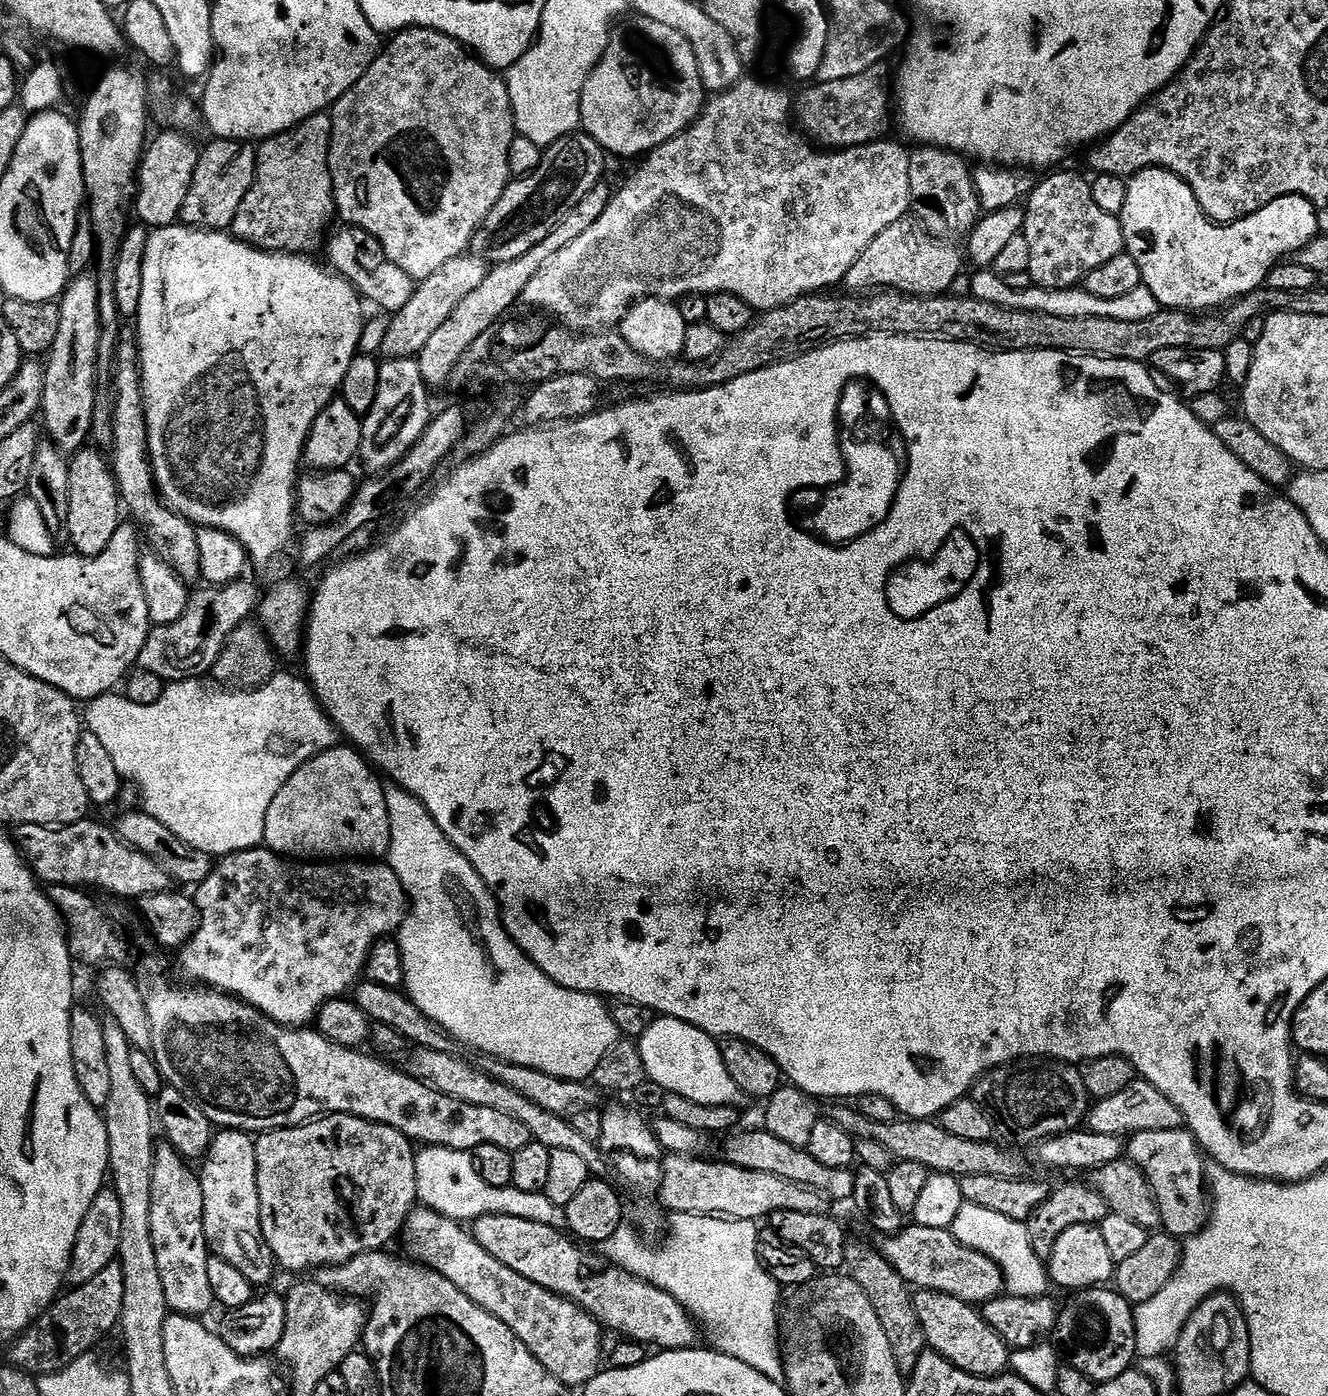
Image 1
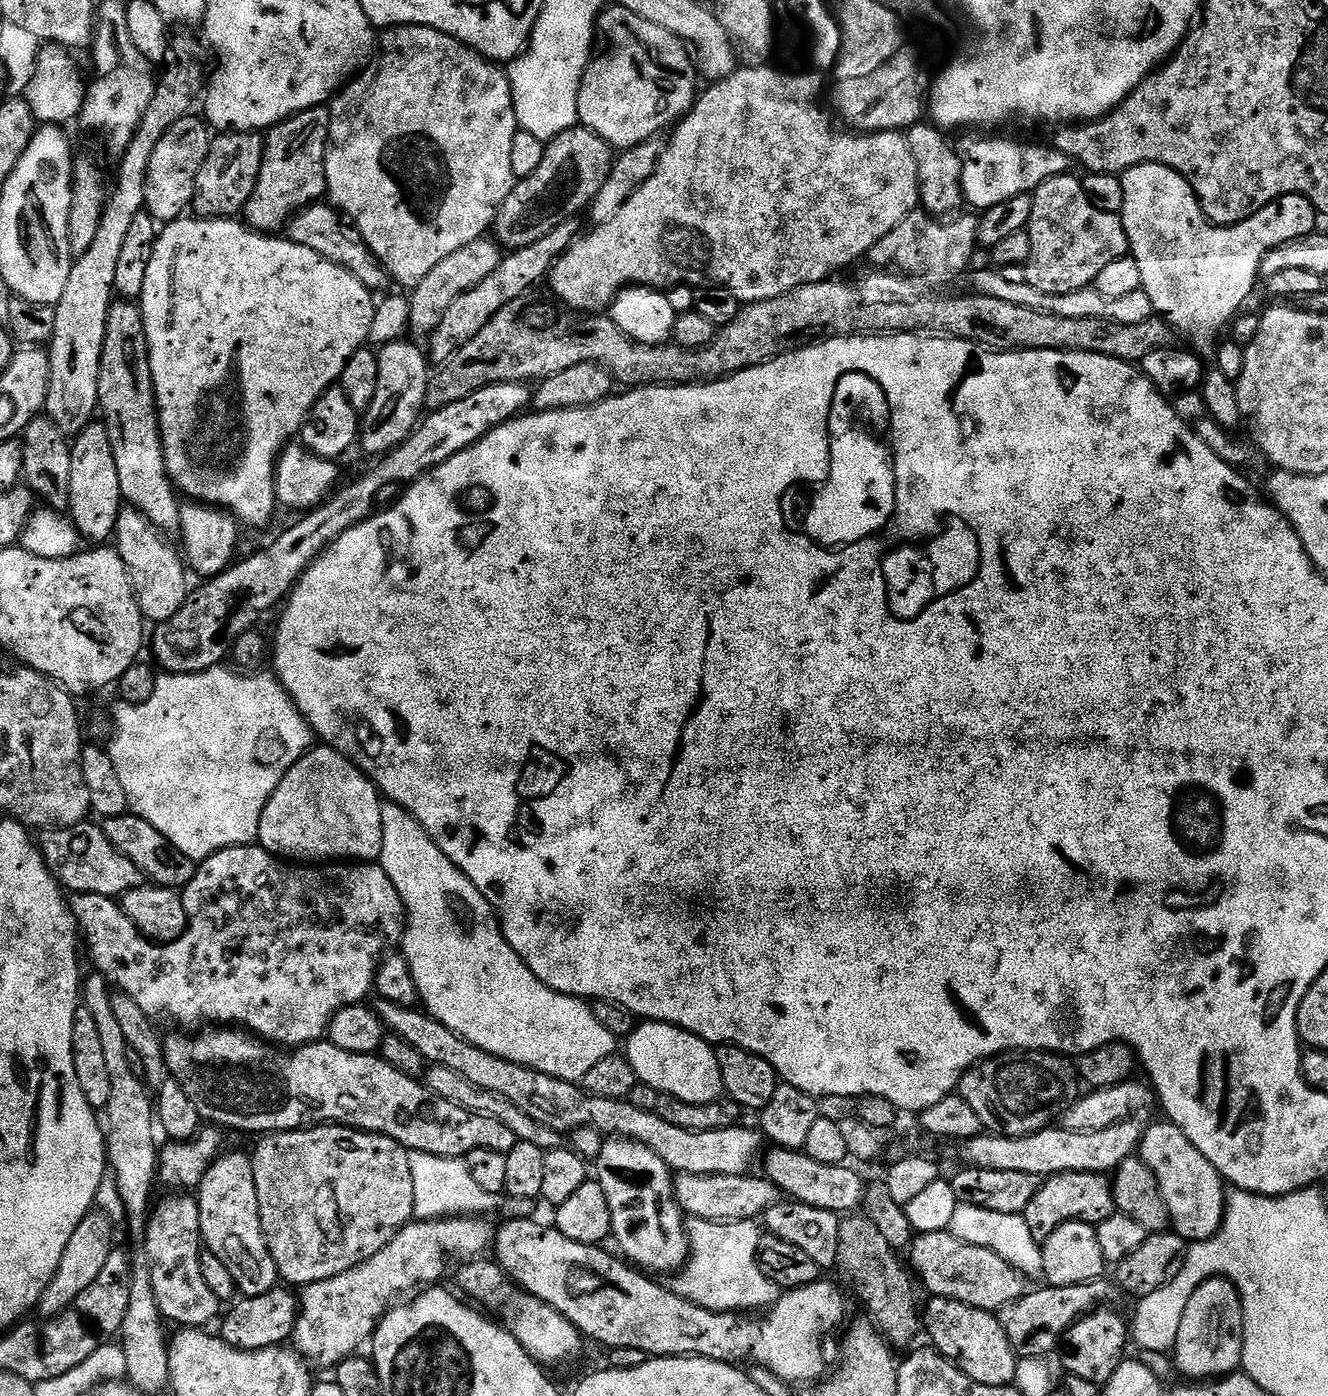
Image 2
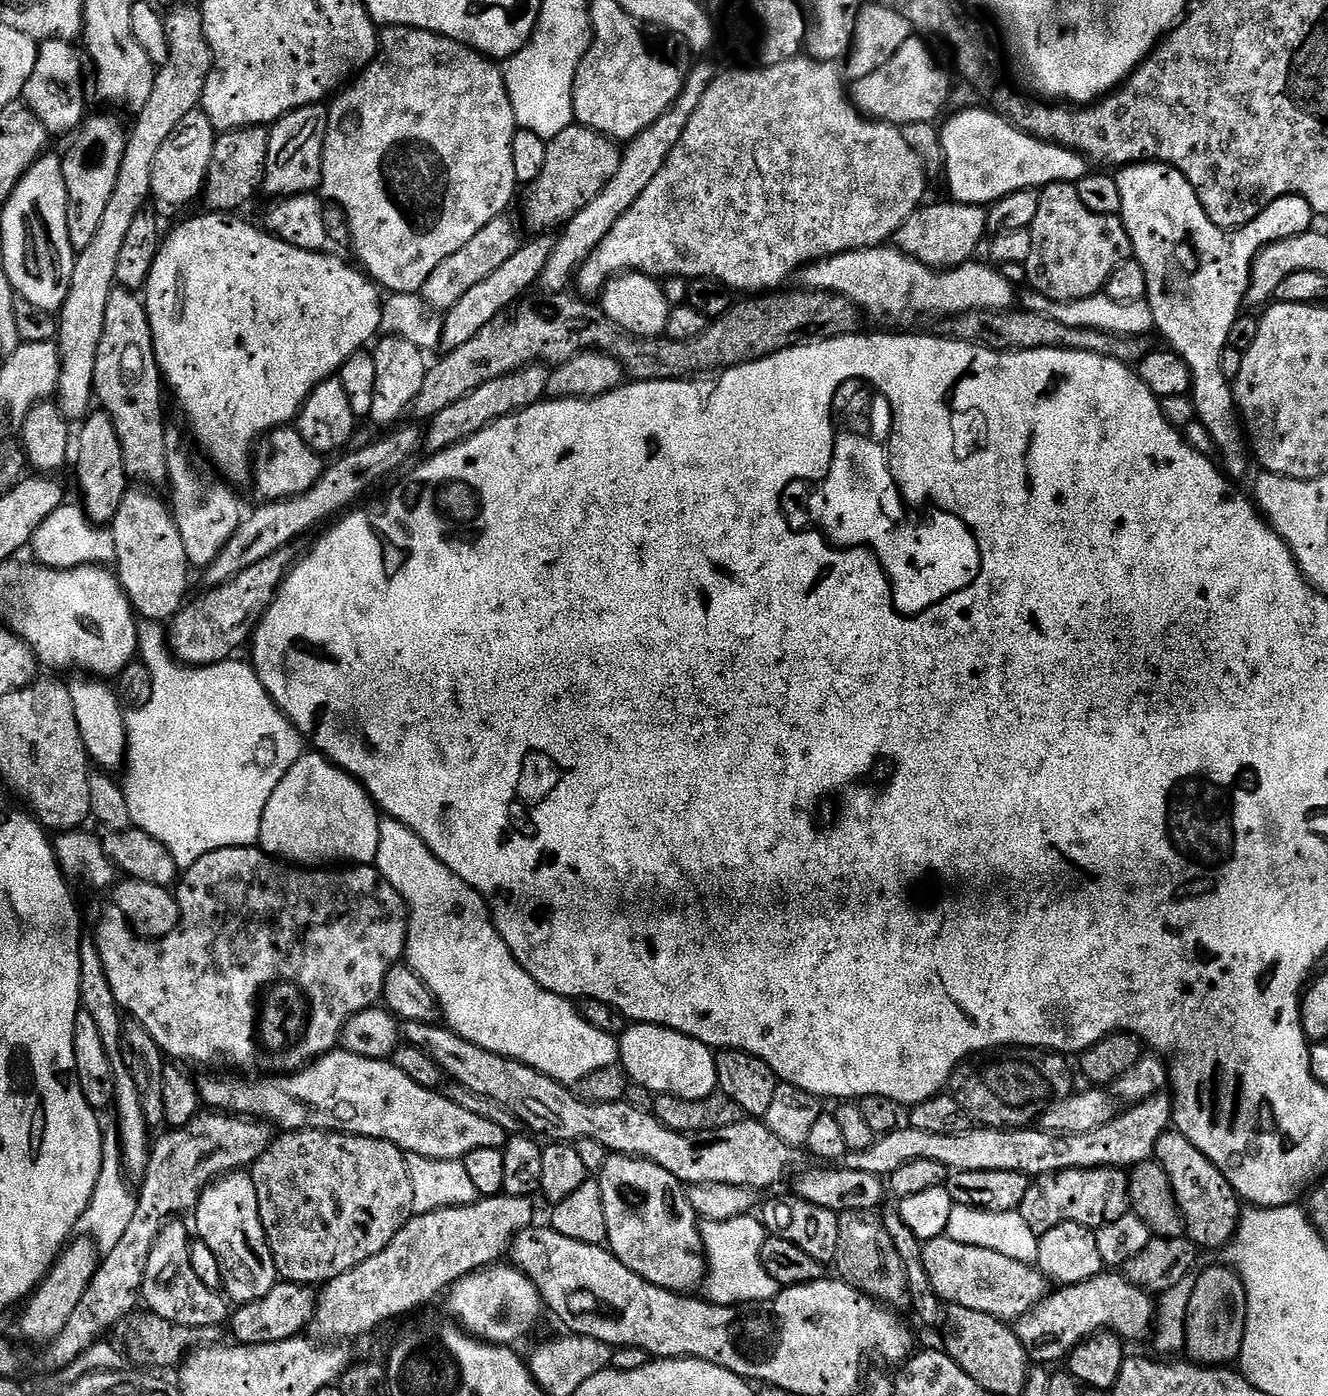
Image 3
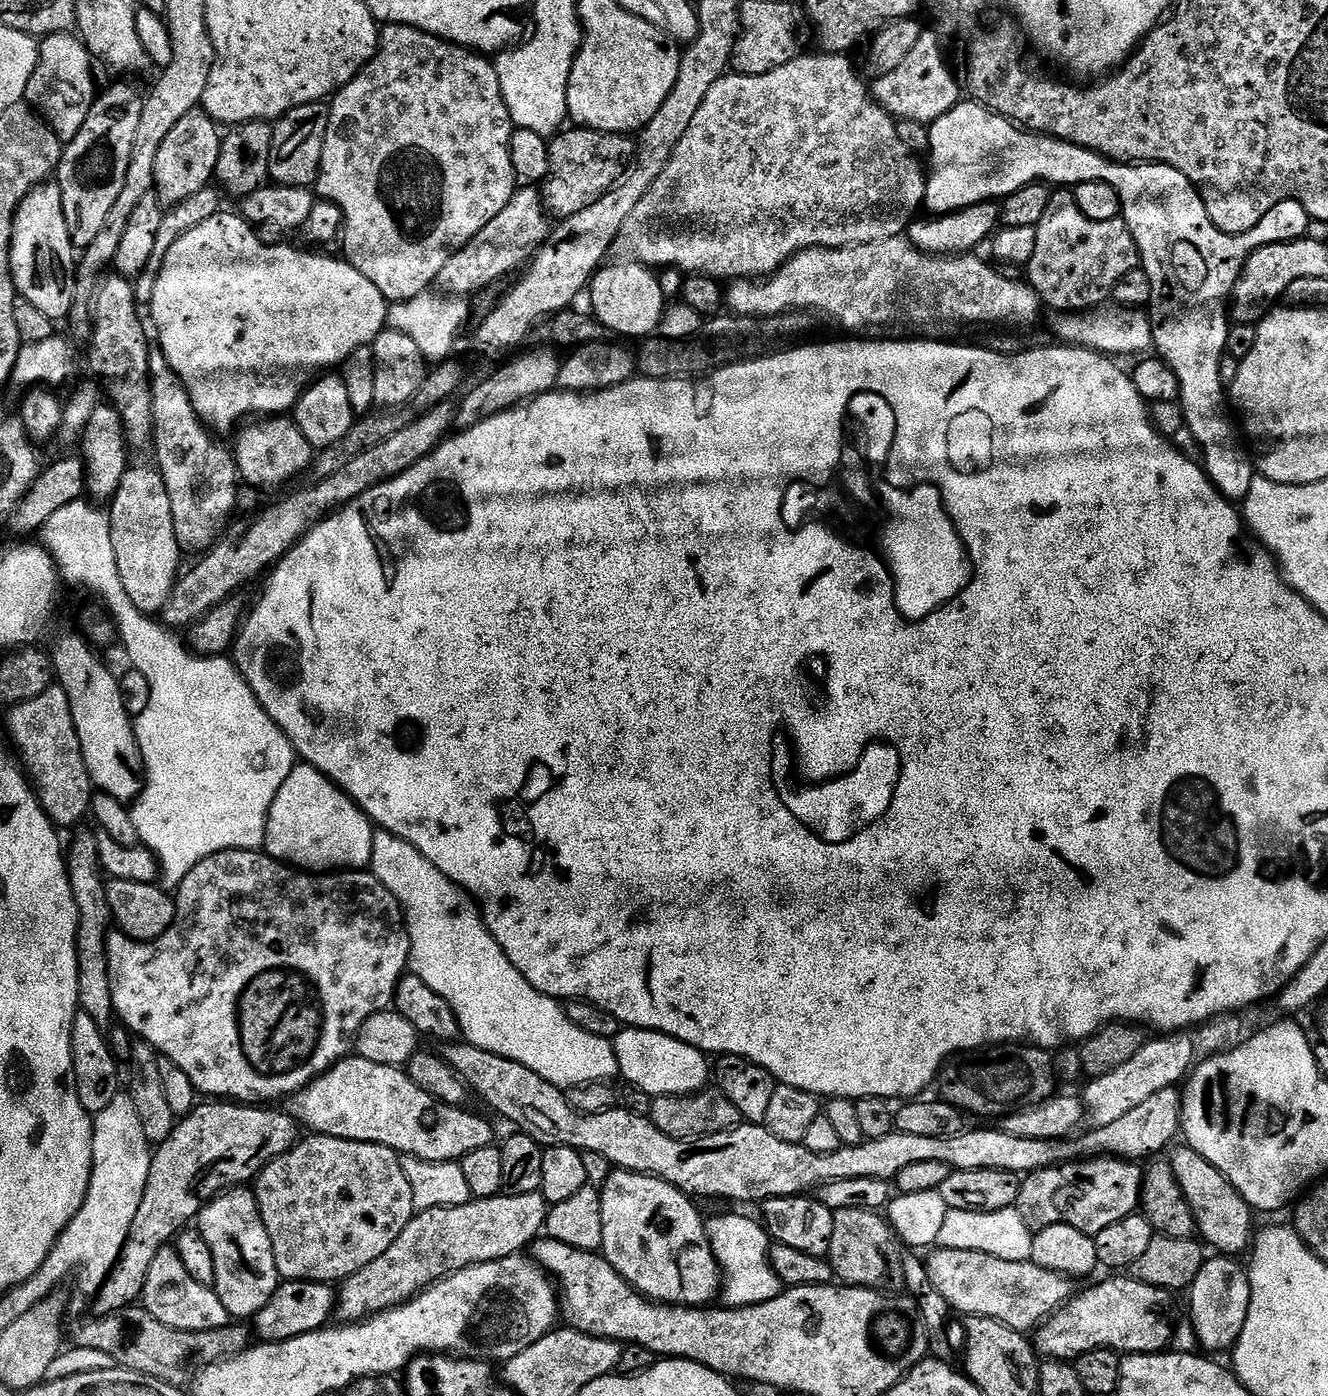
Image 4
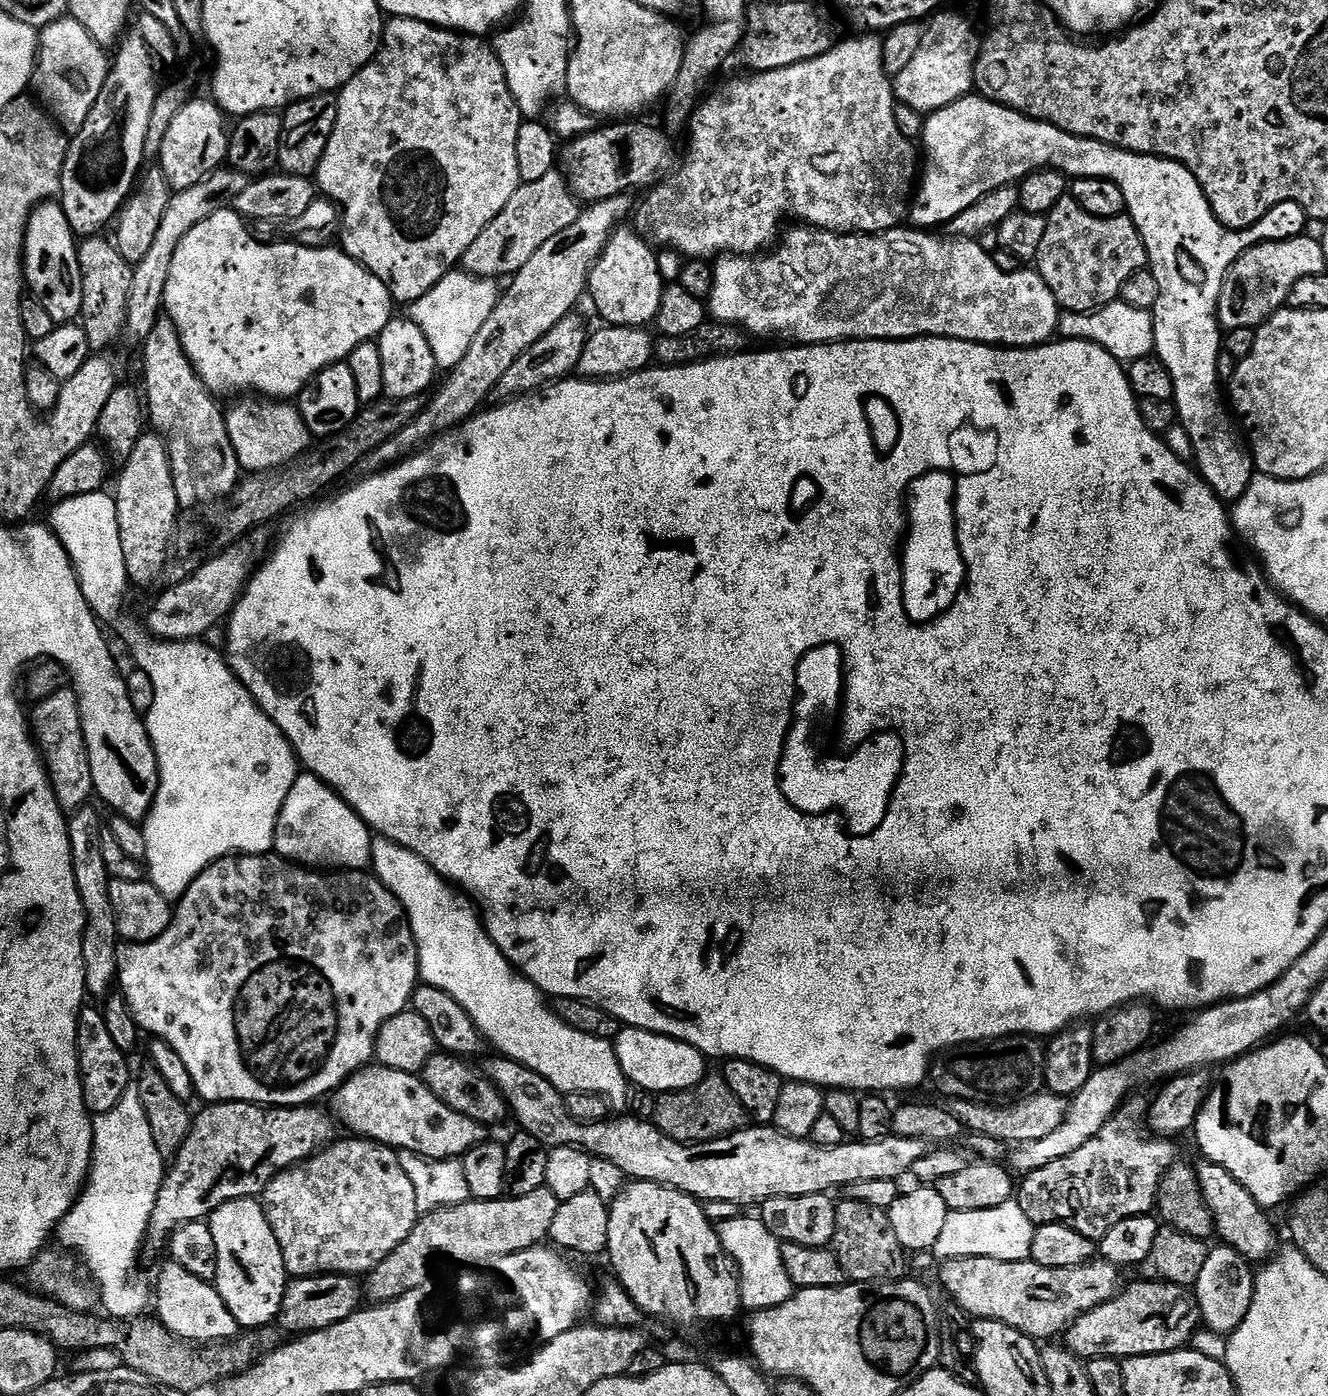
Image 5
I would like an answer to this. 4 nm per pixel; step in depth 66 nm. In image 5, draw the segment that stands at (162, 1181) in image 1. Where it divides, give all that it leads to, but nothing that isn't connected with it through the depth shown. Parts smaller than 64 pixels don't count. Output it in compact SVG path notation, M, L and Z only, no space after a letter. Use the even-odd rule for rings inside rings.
M174 1262L168 1265L156 1276L156 1296L154 1292L155 1315L160 1323L170 1330L180 1340L187 1340L193 1344L215 1344L232 1340L239 1336L242 1329L240 1323L226 1310L226 1302L218 1294L215 1283L194 1278L190 1270L182 1270Z

